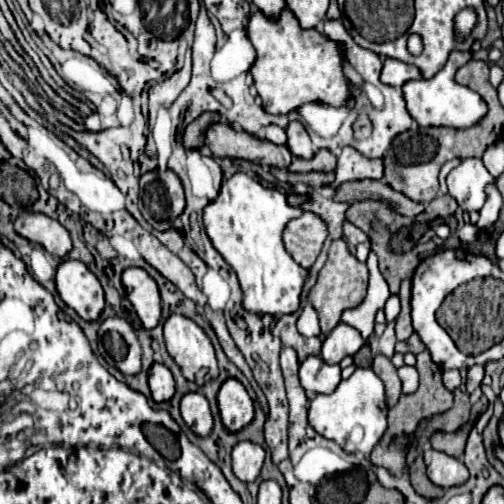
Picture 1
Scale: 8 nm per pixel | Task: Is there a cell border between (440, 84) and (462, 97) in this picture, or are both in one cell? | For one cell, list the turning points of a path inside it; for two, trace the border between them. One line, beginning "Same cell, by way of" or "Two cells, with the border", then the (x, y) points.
Same cell, by way of (451, 92)

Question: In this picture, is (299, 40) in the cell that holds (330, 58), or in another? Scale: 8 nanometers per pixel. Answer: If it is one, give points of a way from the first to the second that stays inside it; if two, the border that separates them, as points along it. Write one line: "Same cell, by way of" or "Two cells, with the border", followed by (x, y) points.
Same cell, by way of (328, 60)

